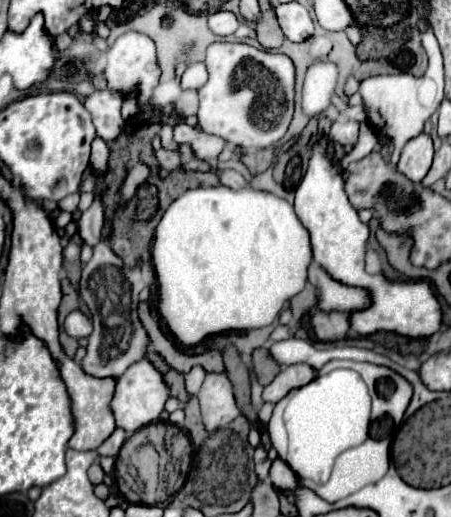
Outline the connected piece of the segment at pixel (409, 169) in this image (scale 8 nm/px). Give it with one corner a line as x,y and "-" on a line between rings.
426,133
410,139
400,155
398,171
406,175
410,181
420,183
422,177
428,173
434,157
433,141

